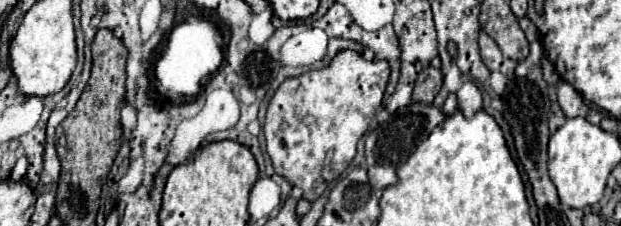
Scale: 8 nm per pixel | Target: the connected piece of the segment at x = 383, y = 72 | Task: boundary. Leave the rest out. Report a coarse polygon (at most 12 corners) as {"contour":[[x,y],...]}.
{"contour":[[342,51],[286,79],[274,171],[316,201],[354,159],[390,65]]}

